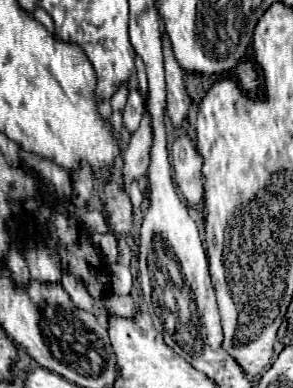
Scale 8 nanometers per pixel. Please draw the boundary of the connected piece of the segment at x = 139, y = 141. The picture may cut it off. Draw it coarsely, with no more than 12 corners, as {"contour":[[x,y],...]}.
{"contour":[[151,115],[123,153],[125,185],[147,175],[151,161]]}

